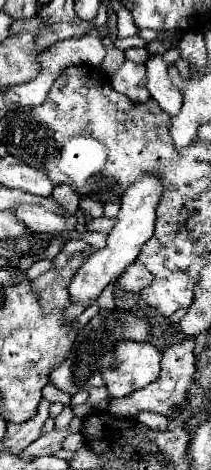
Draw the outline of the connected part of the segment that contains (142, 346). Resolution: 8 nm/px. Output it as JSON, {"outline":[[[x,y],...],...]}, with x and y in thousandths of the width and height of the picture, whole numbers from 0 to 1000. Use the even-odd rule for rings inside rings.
{"outline":[[[569,726],[550,734],[540,781],[483,785],[483,806],[521,845],[597,845],[758,802],[768,751],[720,730]]]}

